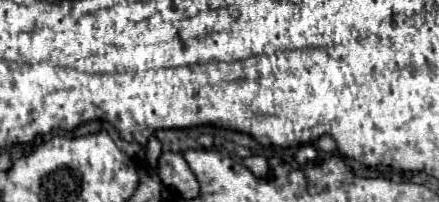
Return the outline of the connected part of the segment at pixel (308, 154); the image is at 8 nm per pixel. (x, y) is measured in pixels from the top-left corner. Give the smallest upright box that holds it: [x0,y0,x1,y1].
[295,145,317,165]

